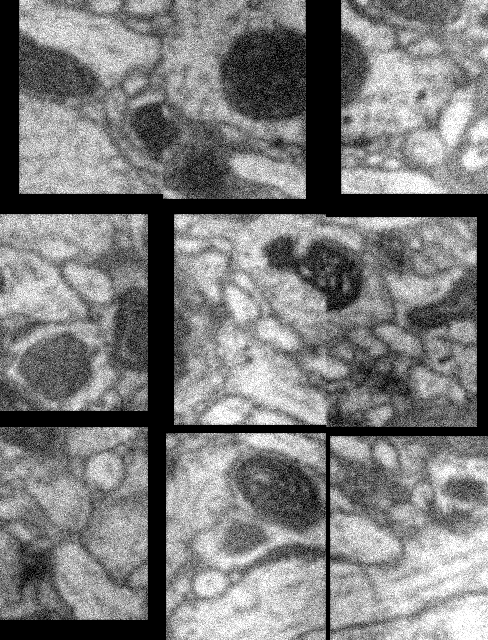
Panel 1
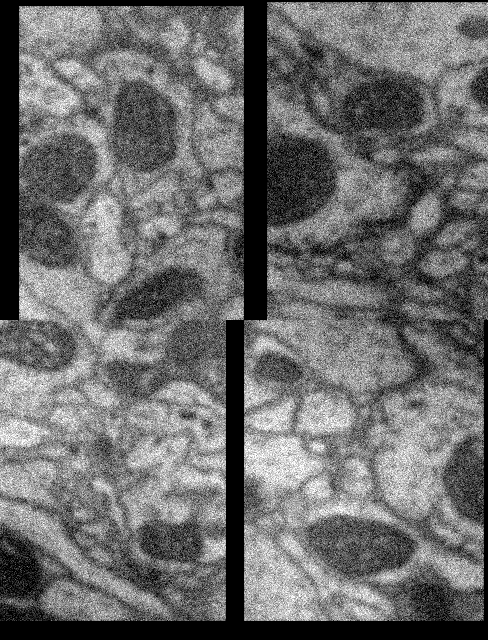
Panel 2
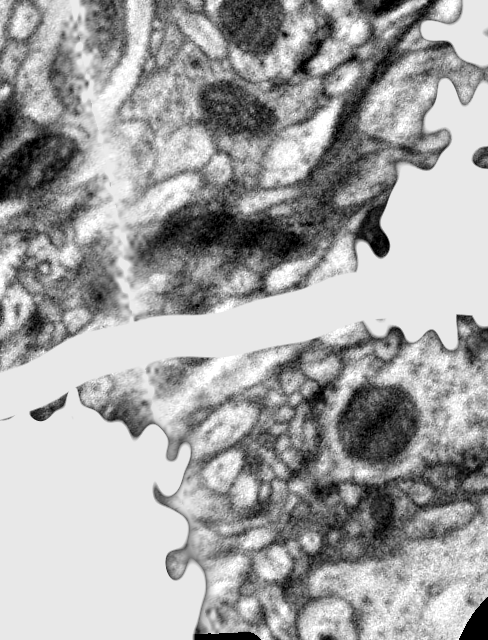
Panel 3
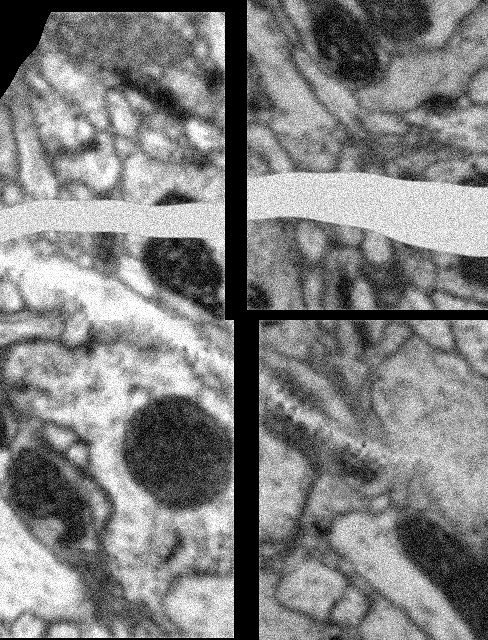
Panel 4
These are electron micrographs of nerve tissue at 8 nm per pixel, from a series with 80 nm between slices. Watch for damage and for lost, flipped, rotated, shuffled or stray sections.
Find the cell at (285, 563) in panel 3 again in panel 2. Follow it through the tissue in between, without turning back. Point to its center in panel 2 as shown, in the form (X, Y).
(483, 176)

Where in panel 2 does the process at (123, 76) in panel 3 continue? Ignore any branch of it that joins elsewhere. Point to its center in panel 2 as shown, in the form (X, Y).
(159, 226)

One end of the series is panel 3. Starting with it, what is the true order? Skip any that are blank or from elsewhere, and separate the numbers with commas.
3, 2, 1, 4

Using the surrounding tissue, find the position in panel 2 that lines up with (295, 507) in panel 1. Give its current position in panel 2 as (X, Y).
(8, 571)

